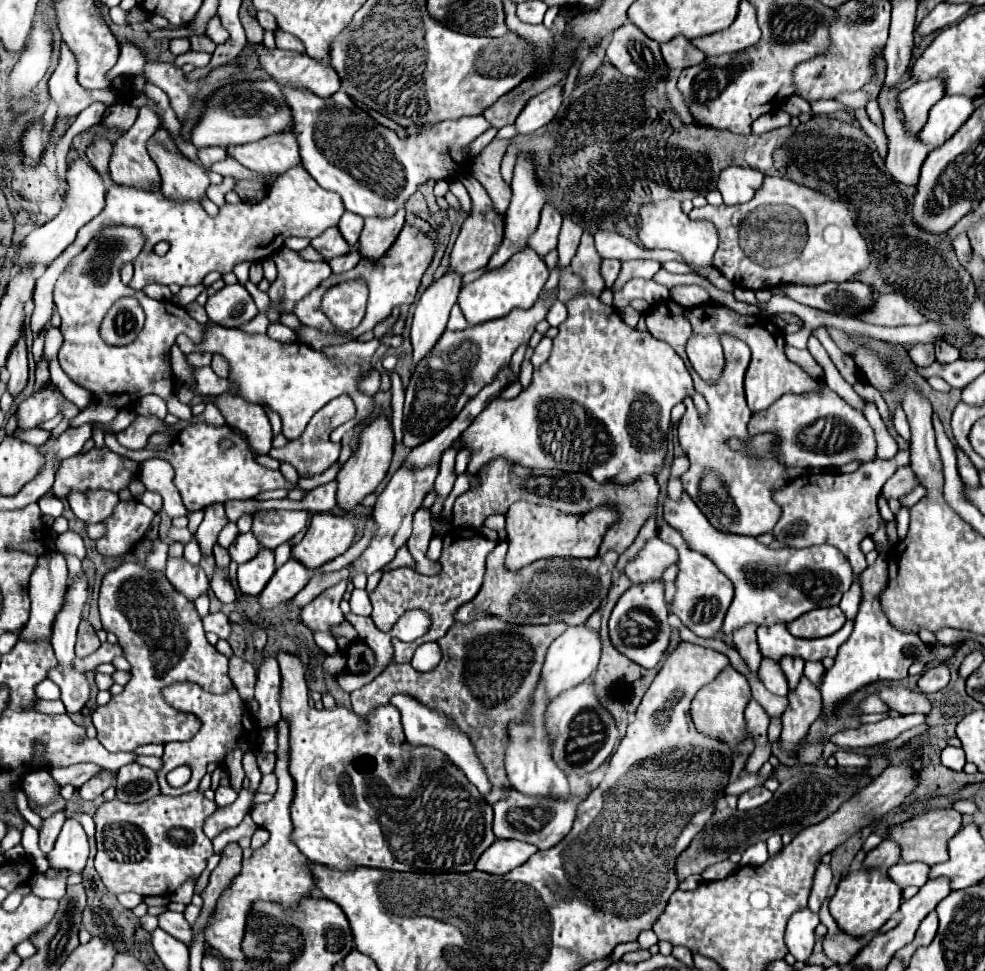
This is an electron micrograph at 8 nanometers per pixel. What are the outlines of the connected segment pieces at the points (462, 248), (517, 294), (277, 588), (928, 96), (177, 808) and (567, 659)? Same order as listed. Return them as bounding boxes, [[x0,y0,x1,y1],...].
[[449,177,505,275],[457,249,549,325],[259,559,311,609],[897,79,945,135],[93,791,215,895],[541,625,601,701]]

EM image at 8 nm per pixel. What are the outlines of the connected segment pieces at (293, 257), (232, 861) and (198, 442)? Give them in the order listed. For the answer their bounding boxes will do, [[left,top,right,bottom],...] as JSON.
[[267,247,331,313],[189,843,241,947],[105,423,295,511]]

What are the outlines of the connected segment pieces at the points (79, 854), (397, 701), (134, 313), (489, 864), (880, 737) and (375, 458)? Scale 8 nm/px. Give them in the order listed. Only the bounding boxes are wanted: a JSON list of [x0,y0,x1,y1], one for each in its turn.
[[49,817,89,873],[391,695,491,793],[99,297,143,345],[477,839,537,875],[831,715,925,747],[337,415,395,513]]

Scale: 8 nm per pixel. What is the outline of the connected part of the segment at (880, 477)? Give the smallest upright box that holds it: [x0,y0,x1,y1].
[771,451,909,575]

